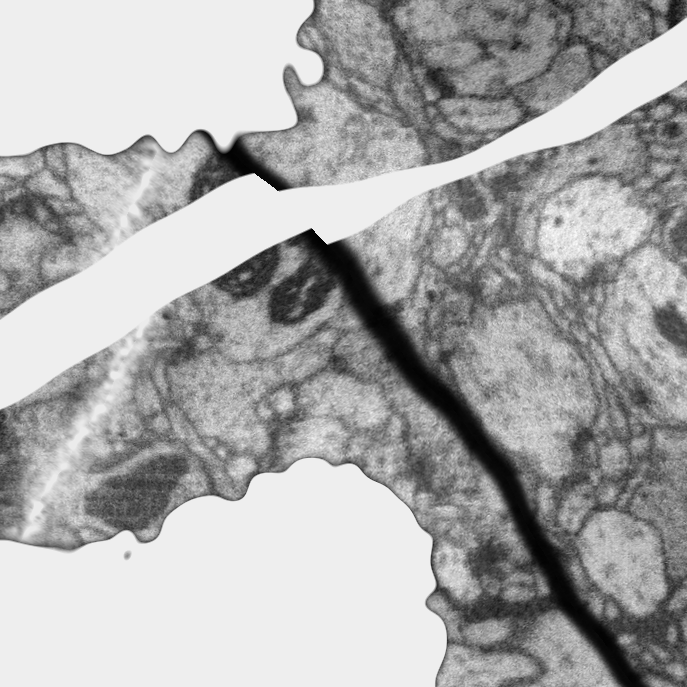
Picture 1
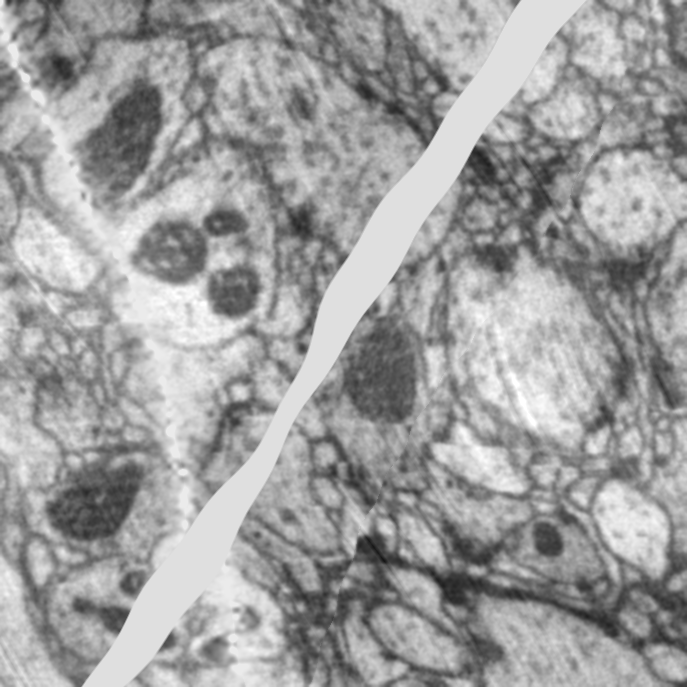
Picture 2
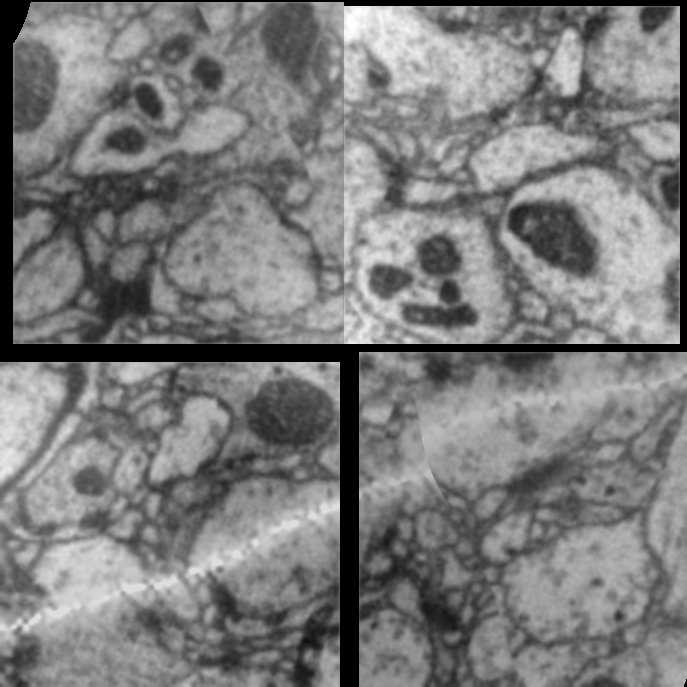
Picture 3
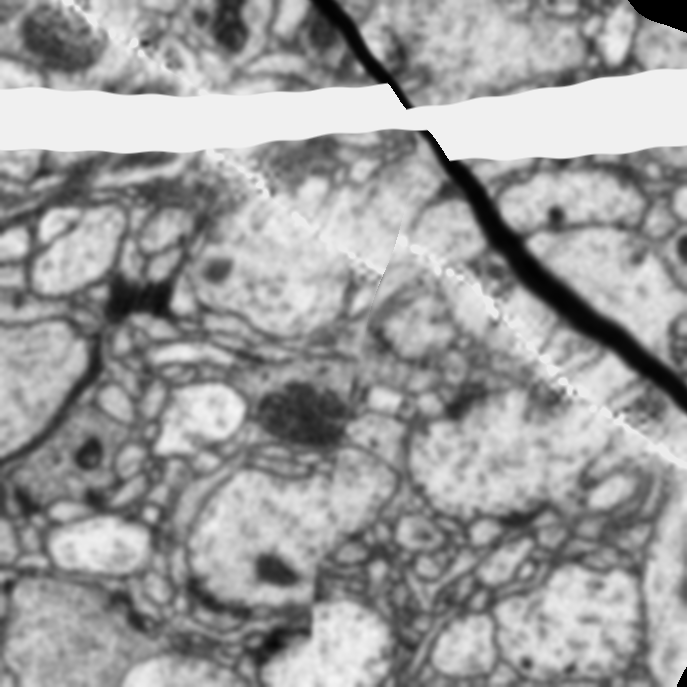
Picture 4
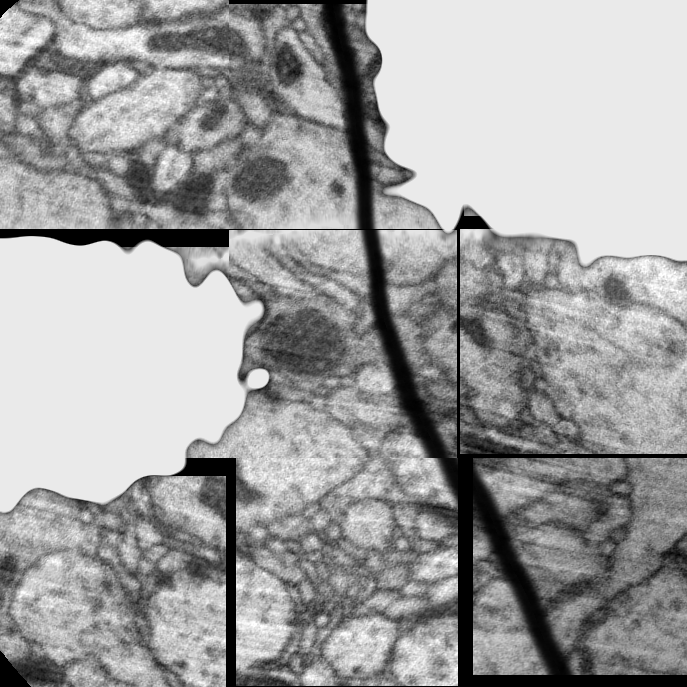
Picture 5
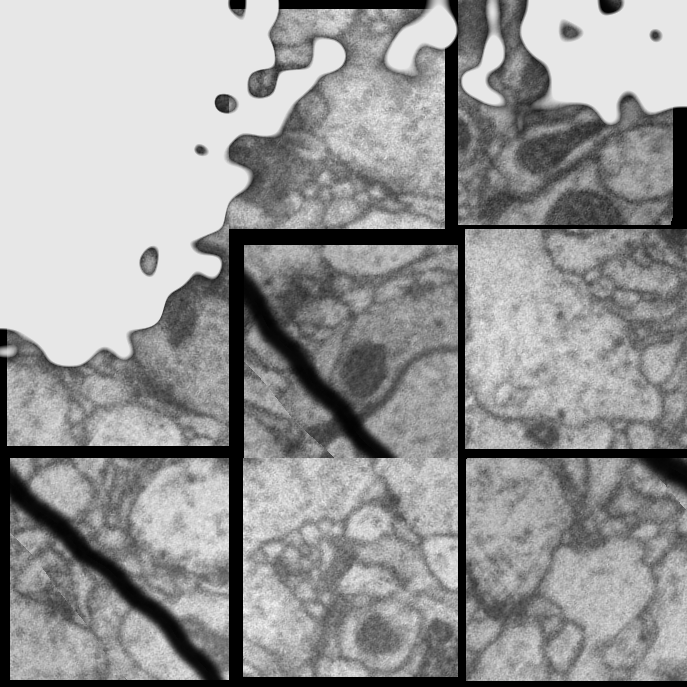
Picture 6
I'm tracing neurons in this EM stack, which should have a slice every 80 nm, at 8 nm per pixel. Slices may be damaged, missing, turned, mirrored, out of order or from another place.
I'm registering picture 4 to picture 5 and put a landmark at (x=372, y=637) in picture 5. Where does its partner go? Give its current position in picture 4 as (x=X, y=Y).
(x=473, y=633)

